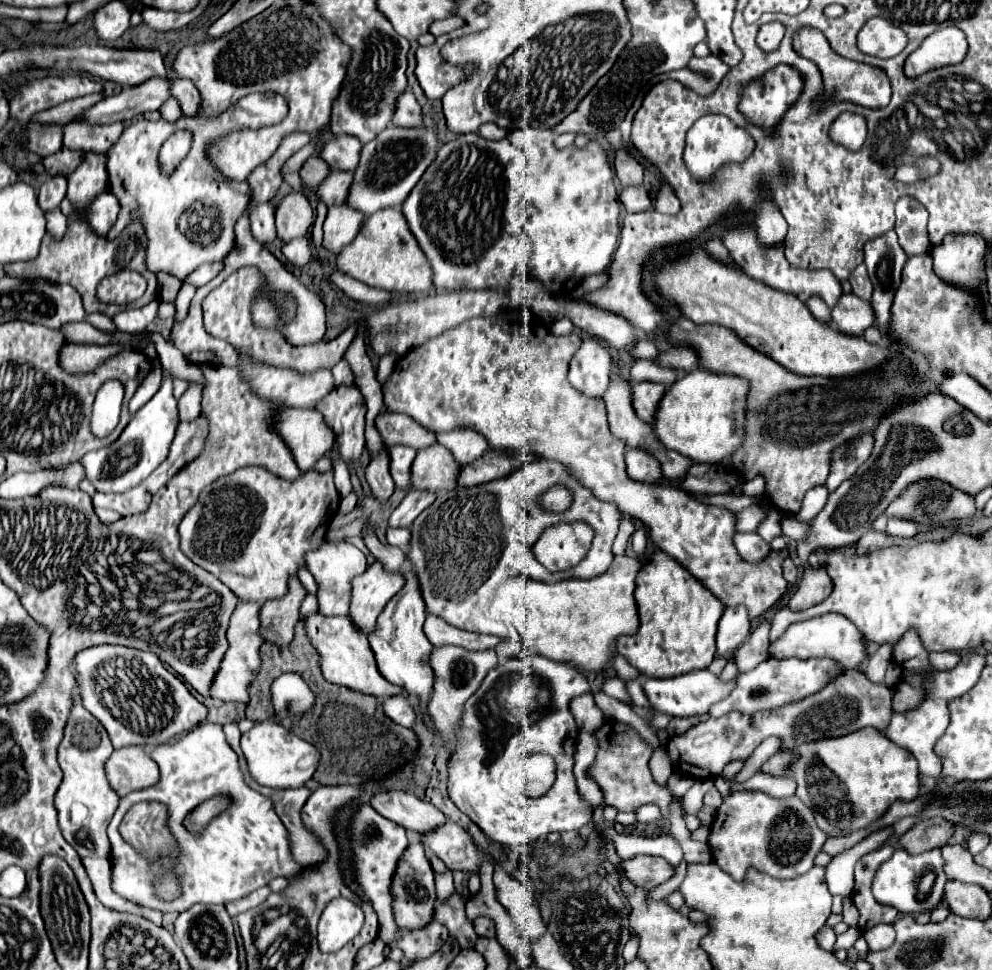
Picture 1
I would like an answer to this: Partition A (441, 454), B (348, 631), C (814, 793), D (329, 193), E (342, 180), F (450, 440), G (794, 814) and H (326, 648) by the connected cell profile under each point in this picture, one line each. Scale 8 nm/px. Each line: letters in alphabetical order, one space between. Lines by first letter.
A
B H
C
D E
F
G

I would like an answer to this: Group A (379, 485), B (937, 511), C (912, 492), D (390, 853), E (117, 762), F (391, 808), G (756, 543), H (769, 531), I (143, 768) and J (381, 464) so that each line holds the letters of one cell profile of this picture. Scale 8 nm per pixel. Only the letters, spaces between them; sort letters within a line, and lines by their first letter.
A J
B C
D
E I
F
G
H

